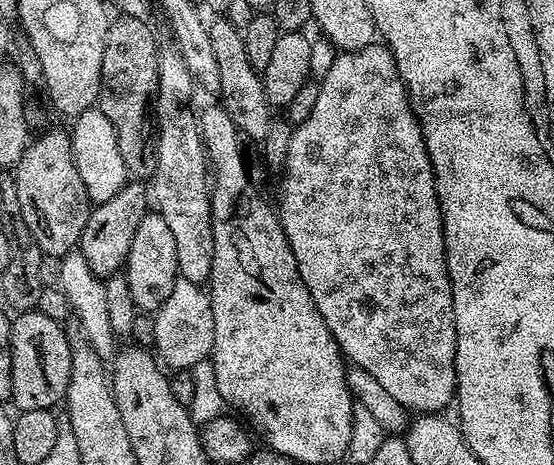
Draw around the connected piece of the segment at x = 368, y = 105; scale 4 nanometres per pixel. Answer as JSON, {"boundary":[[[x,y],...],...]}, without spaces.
{"boundary":[[[382,43],[340,52],[333,67],[329,67],[318,86],[319,94],[317,103],[313,103],[313,111],[309,111],[309,117],[291,130],[287,159],[281,166],[283,182],[279,185],[279,205],[277,204],[279,222],[283,224],[287,242],[297,259],[301,279],[305,287],[309,287],[309,295],[317,311],[321,311],[321,319],[325,319],[325,327],[329,327],[344,358],[351,365],[369,371],[369,375],[373,375],[373,379],[377,379],[377,383],[381,383],[381,387],[385,387],[385,391],[389,391],[389,395],[393,395],[393,399],[397,399],[397,403],[404,409],[419,409],[415,411],[422,414],[439,413],[455,400],[455,320],[451,280],[447,274],[443,216],[435,190],[435,172],[427,154],[419,120],[411,110],[411,100],[407,97],[407,89],[397,71],[397,63]]]}

